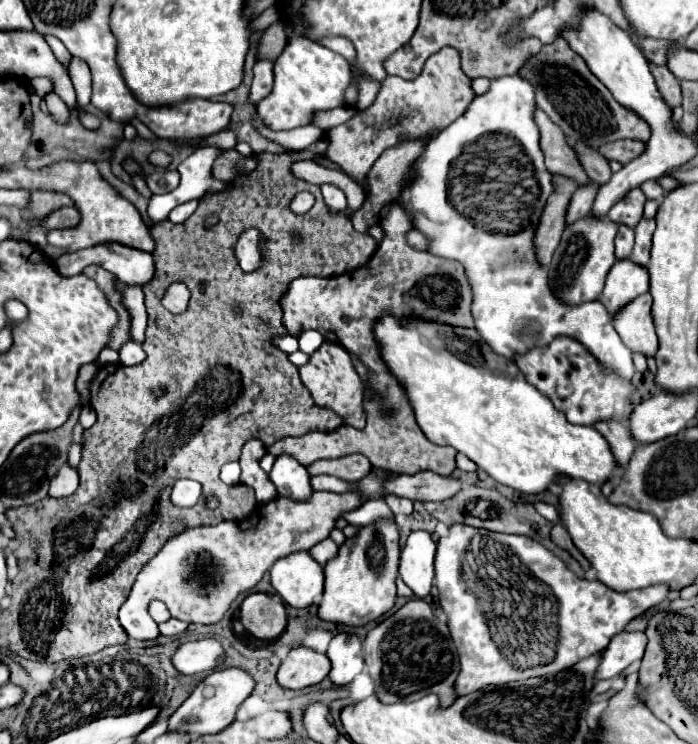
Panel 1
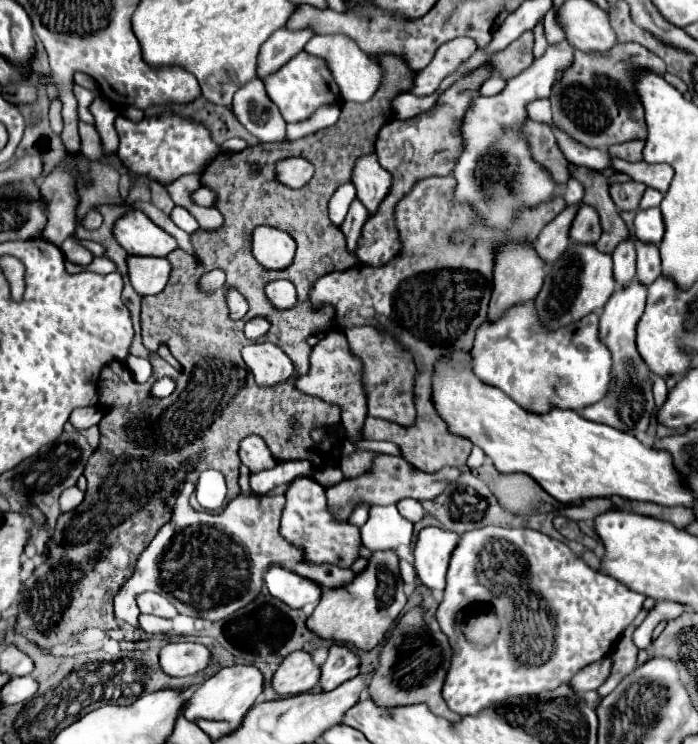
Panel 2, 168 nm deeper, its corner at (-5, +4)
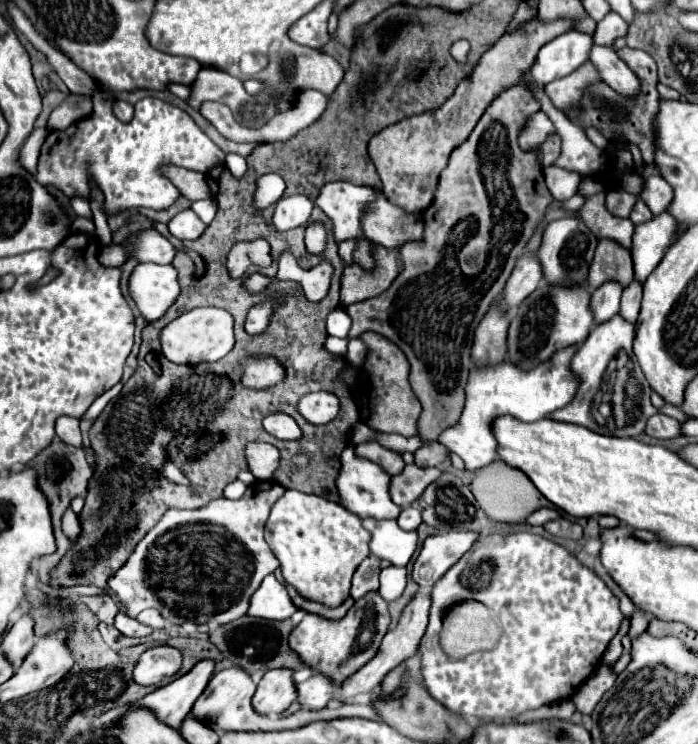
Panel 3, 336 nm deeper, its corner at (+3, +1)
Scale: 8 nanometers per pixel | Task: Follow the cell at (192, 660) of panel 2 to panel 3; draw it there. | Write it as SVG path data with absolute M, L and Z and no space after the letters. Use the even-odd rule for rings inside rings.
M156 645L142 653L138 665L134 667L134 681L142 685L156 685L172 675L176 675L182 667L182 653L170 645Z

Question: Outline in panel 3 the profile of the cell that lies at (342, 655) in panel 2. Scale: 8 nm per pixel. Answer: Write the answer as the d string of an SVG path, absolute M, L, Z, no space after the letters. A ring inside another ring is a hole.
M316 671L310 679L306 679L304 683L298 683L296 689L298 689L298 701L302 705L306 705L308 709L322 709L332 699L338 687L336 683L330 683L326 675L318 675Z

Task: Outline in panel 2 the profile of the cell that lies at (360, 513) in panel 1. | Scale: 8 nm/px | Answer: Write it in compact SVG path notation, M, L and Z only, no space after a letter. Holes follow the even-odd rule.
M374 506L370 520L360 528L362 542L368 550L398 550L412 544L414 526L400 516L396 506Z

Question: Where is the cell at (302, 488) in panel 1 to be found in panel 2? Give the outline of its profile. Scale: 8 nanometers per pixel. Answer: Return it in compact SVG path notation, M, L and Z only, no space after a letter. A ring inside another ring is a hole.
M312 478L292 480L286 492L286 504L280 520L280 534L286 542L294 544L304 552L304 562L310 564L334 564L340 568L350 568L360 558L360 528L350 522L340 522L332 516L326 504L324 488Z

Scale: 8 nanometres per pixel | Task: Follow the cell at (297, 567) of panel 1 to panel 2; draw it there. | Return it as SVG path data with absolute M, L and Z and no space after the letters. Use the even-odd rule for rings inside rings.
M280 566L268 568L264 582L270 596L288 604L290 608L302 608L304 604L318 602L322 594L318 584Z

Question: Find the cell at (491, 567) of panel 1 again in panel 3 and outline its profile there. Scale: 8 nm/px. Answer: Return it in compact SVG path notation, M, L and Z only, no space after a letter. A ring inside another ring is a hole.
M512 533L512 535L488 535L481 537L474 543L474 547L470 547L470 551L466 551L466 555L462 555L462 559L450 567L450 571L434 585L432 589L432 607L430 607L430 623L428 623L428 629L422 637L422 643L420 643L420 651L422 651L422 679L424 679L424 685L428 689L428 693L440 701L448 711L452 713L458 713L458 715L464 715L468 719L478 719L478 717L504 717L504 721L508 719L516 719L518 715L522 715L524 711L530 711L530 709L538 709L542 705L548 705L548 703L554 703L554 701L562 701L562 699L570 699L572 693L594 673L594 669L600 665L600 659L606 651L606 647L610 645L610 641L614 639L614 635L618 633L620 629L620 623L622 623L624 615L620 611L620 601L618 597L606 587L606 583L594 573L590 571L588 567L584 567L572 553L568 553L562 545L546 539L546 537L540 537L540 535L532 535L532 533ZM466 599L476 599L480 603L486 603L486 607L494 609L494 613L498 615L500 623L502 623L502 639L498 641L498 647L494 651L478 651L478 653L470 653L466 657L450 657L442 643L440 643L440 634L438 631L444 627L444 619L442 626L442 615L446 615L446 611L450 611L450 607L454 607L454 603L462 603Z

